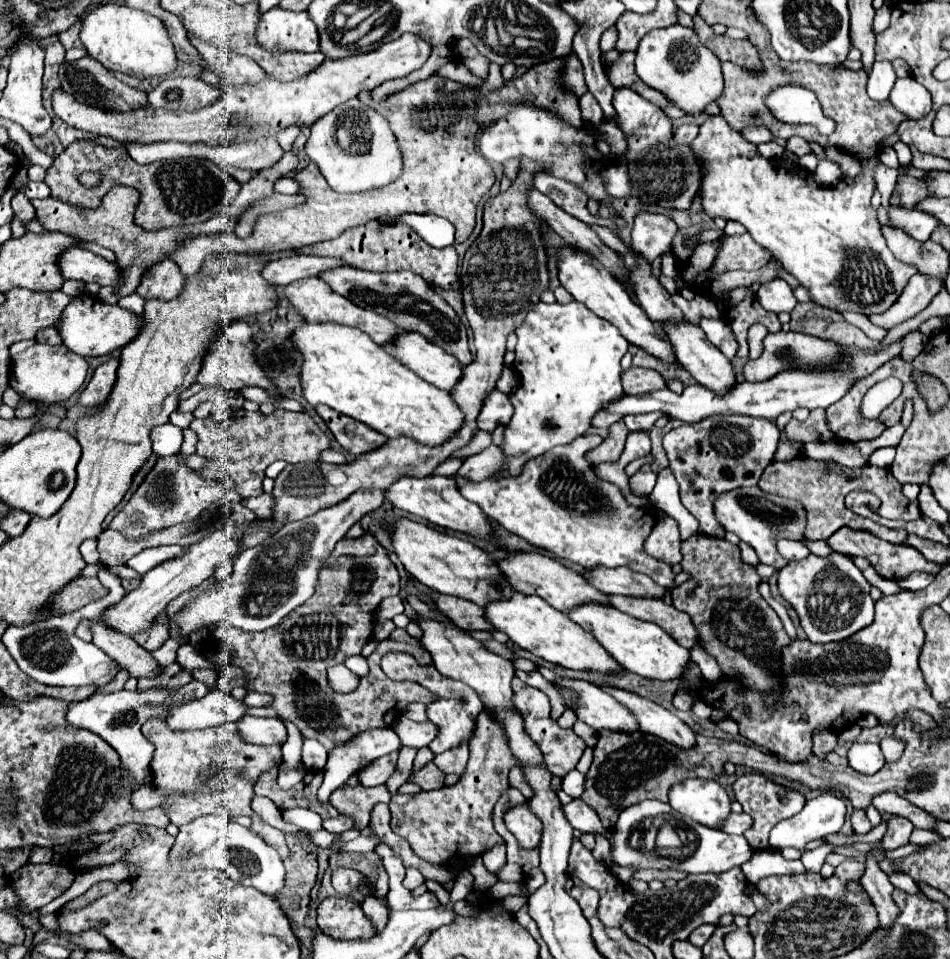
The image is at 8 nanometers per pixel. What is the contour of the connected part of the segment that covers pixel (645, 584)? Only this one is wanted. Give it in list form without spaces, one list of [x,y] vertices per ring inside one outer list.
[[[593,568],[585,572],[585,578],[603,594],[661,600],[669,592],[667,588],[655,584],[649,576],[631,572],[629,568]]]

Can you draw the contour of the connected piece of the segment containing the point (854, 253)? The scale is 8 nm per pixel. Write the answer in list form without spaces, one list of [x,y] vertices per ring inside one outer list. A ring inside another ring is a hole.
[[[709,116],[705,120],[691,148],[705,170],[703,188],[699,194],[703,210],[711,218],[721,216],[725,220],[741,222],[757,244],[771,250],[773,258],[777,258],[783,268],[799,280],[801,286],[809,288],[815,304],[831,310],[861,312],[865,316],[883,314],[897,302],[909,278],[917,272],[913,264],[897,260],[887,248],[881,224],[871,206],[871,194],[875,190],[873,168],[877,160],[863,160],[861,176],[849,178],[849,182],[841,180],[835,188],[823,188],[813,182],[809,172],[797,166],[775,166],[775,160],[761,158],[755,150],[755,144],[749,144],[741,132],[733,130],[721,116]]]

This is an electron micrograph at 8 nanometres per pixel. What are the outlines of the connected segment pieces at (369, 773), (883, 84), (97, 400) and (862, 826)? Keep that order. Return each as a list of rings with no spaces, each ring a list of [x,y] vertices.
[[[391,752],[391,756],[383,756],[383,760],[375,760],[375,764],[367,766],[359,774],[359,784],[361,786],[385,784],[387,778],[391,776],[391,772],[395,772],[395,752]]]
[[[875,62],[871,72],[869,72],[869,82],[867,82],[867,94],[873,100],[887,100],[889,92],[897,80],[897,74],[891,66],[891,62]]]
[[[109,358],[101,366],[97,366],[93,372],[93,378],[87,382],[85,390],[79,396],[79,404],[87,406],[87,408],[101,406],[107,400],[113,384],[115,384],[117,368],[119,368],[119,358]]]
[[[855,810],[853,812],[853,830],[855,830],[855,834],[867,834],[867,832],[871,832],[873,830],[873,826],[871,826],[871,822],[867,820],[867,816],[865,816],[865,812],[863,810]]]

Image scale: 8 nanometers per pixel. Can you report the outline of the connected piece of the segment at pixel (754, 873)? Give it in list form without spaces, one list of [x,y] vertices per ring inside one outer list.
[[[759,852],[753,854],[753,858],[749,862],[745,862],[741,866],[743,876],[747,878],[747,882],[757,884],[761,878],[765,876],[773,876],[773,874],[801,874],[805,872],[801,860],[785,860],[779,852]]]

